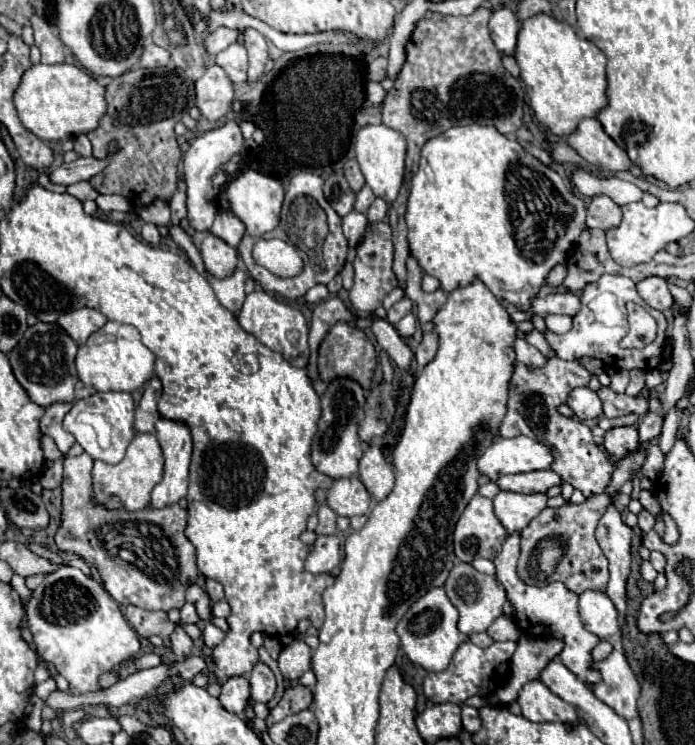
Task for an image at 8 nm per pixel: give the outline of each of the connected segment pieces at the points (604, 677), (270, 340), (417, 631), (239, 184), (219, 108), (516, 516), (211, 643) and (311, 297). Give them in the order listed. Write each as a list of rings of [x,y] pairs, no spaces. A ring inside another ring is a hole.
[[[613,651],[607,659],[593,663],[601,673],[601,683],[589,685],[591,691],[605,705],[613,707],[617,715],[623,719],[637,717],[637,699],[639,699],[639,683],[625,659],[623,653]]]
[[[255,289],[253,293],[249,293],[245,297],[245,303],[243,303],[237,319],[239,319],[239,325],[247,333],[251,333],[265,347],[281,353],[291,365],[295,365],[295,367],[307,365],[307,361],[309,361],[309,345],[307,345],[309,327],[307,327],[307,321],[299,309],[293,309],[293,307],[273,299],[263,289]]]
[[[443,587],[431,589],[417,603],[413,603],[413,607],[397,625],[397,635],[401,637],[401,647],[405,655],[415,665],[419,663],[427,671],[443,671],[449,665],[459,643],[465,641],[465,637],[457,629],[457,621],[459,621],[459,611],[445,595],[445,589]]]
[[[253,169],[237,175],[225,191],[219,195],[219,207],[221,209],[231,209],[247,227],[247,235],[261,237],[267,231],[273,231],[279,223],[279,215],[285,197],[285,189],[280,179],[261,175]]]
[[[217,65],[207,67],[205,75],[195,81],[197,107],[207,121],[219,121],[231,111],[233,83]]]
[[[501,491],[495,499],[495,515],[503,523],[503,527],[509,533],[523,531],[533,517],[537,517],[547,507],[547,497],[543,493],[523,495],[523,493],[511,493]]]
[[[207,623],[207,625],[205,625],[205,629],[203,629],[203,641],[205,641],[205,645],[207,645],[209,649],[217,647],[223,639],[225,639],[225,633],[223,633],[219,627],[215,627],[213,623]]]
[[[315,285],[315,287],[311,287],[311,289],[307,291],[307,295],[305,295],[305,299],[307,299],[309,303],[319,303],[319,301],[325,301],[327,297],[329,297],[329,291],[327,291],[325,285]]]

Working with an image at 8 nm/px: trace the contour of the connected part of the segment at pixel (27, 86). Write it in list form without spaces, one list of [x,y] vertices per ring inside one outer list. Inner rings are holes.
[[[59,63],[59,65],[33,65],[31,69],[25,71],[19,89],[15,91],[15,107],[19,113],[19,119],[23,121],[23,125],[35,133],[39,139],[43,141],[65,141],[65,139],[73,139],[77,135],[89,133],[93,129],[99,127],[101,115],[105,115],[105,87],[89,73],[85,73],[85,69],[77,67],[77,65],[69,65],[69,63]]]

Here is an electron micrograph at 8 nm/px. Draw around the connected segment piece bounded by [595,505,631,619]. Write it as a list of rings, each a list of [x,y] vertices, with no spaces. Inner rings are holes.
[[[611,505],[603,519],[599,519],[595,537],[599,541],[599,547],[603,555],[609,559],[609,583],[605,593],[617,607],[619,615],[625,619],[627,603],[625,603],[625,583],[629,577],[631,567],[631,529],[623,523],[619,511]]]

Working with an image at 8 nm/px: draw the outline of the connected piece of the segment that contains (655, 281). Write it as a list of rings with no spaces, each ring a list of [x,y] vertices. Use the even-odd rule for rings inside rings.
[[[647,277],[647,279],[639,281],[637,283],[637,291],[639,291],[641,299],[647,305],[651,305],[653,309],[667,311],[673,305],[673,297],[669,293],[667,279],[663,279],[663,277]]]

